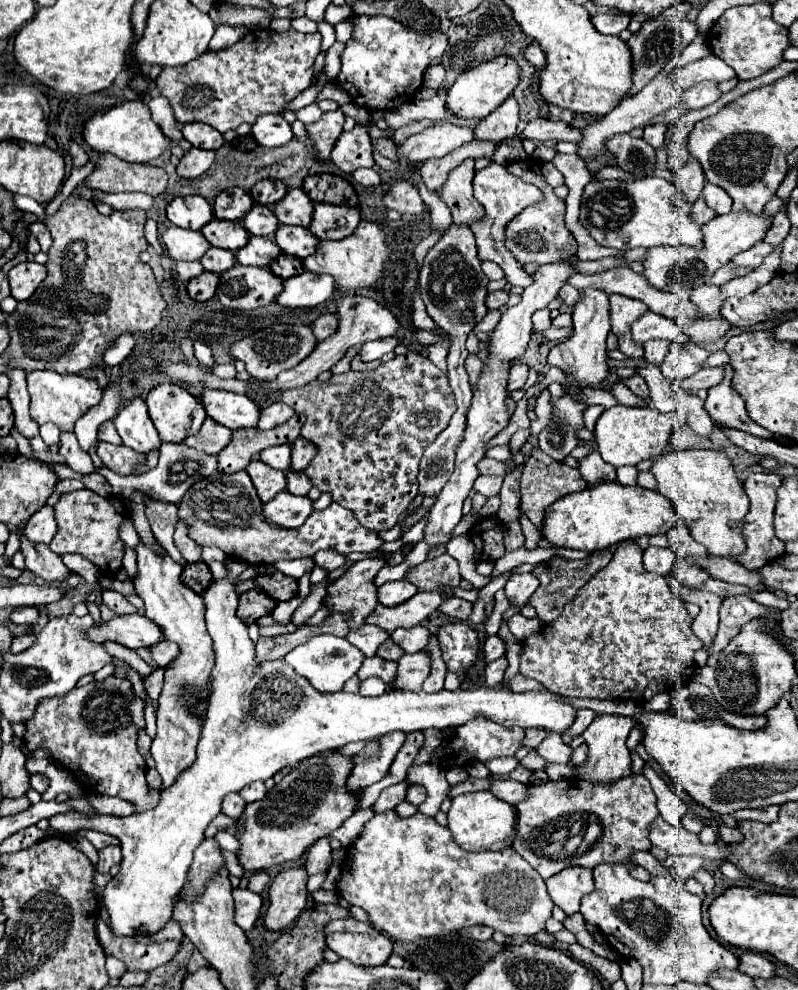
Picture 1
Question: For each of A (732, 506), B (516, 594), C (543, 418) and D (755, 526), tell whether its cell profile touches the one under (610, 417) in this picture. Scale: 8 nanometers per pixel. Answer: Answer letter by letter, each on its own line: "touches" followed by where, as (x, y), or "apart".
A: touches (662, 453)
B: apart
C: apart
D: apart

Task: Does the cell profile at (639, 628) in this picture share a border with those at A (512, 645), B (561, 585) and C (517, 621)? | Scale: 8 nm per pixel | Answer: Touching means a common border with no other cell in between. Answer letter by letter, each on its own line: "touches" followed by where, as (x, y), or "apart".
A: touches (519, 657)
B: touches (578, 591)
C: touches (534, 633)

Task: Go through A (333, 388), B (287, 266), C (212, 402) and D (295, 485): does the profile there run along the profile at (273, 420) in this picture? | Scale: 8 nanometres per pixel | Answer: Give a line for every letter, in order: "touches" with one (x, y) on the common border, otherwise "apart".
A: touches (284, 402)
B: apart
C: touches (260, 416)
D: apart

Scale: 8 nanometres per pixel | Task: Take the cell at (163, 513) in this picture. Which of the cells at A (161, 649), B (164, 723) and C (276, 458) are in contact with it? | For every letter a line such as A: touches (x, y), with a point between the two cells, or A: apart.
A: apart
B: touches (174, 560)
C: apart

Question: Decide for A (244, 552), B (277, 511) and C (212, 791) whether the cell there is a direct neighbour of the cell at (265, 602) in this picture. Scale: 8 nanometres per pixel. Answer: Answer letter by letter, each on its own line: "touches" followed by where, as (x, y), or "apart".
A: apart
B: apart
C: touches (237, 614)

